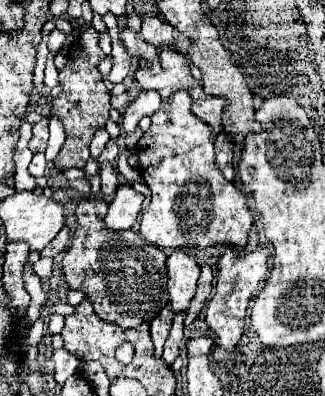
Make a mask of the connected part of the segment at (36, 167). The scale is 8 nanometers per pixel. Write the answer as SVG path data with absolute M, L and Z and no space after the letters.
M36 153L36 155L32 157L32 163L30 163L28 171L30 171L32 177L42 177L42 175L44 175L44 171L46 171L46 159L44 159L44 153Z

